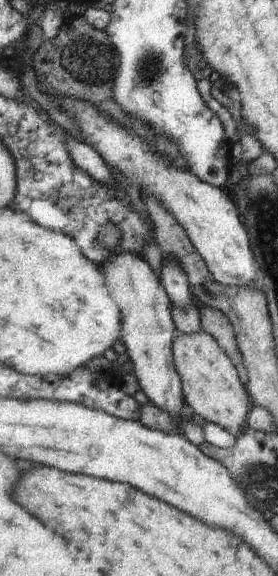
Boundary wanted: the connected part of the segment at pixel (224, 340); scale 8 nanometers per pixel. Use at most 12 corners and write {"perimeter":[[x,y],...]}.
{"perimeter":[[199,311],[201,329],[235,365],[239,381],[247,383],[241,355],[235,351],[233,329],[219,311]]}

